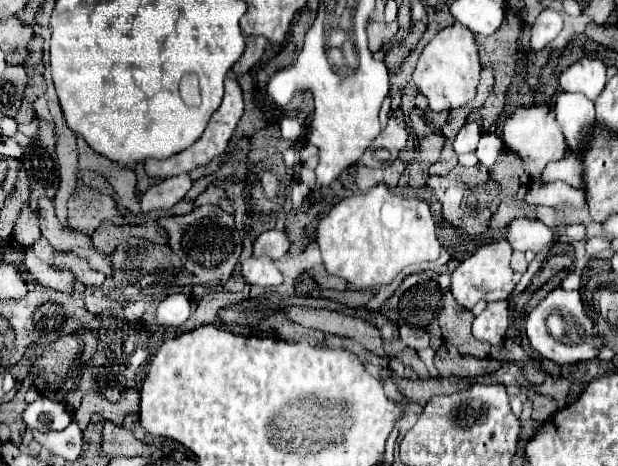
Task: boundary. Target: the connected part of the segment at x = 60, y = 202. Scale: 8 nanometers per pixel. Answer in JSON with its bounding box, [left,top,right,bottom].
[49,100,77,222]

